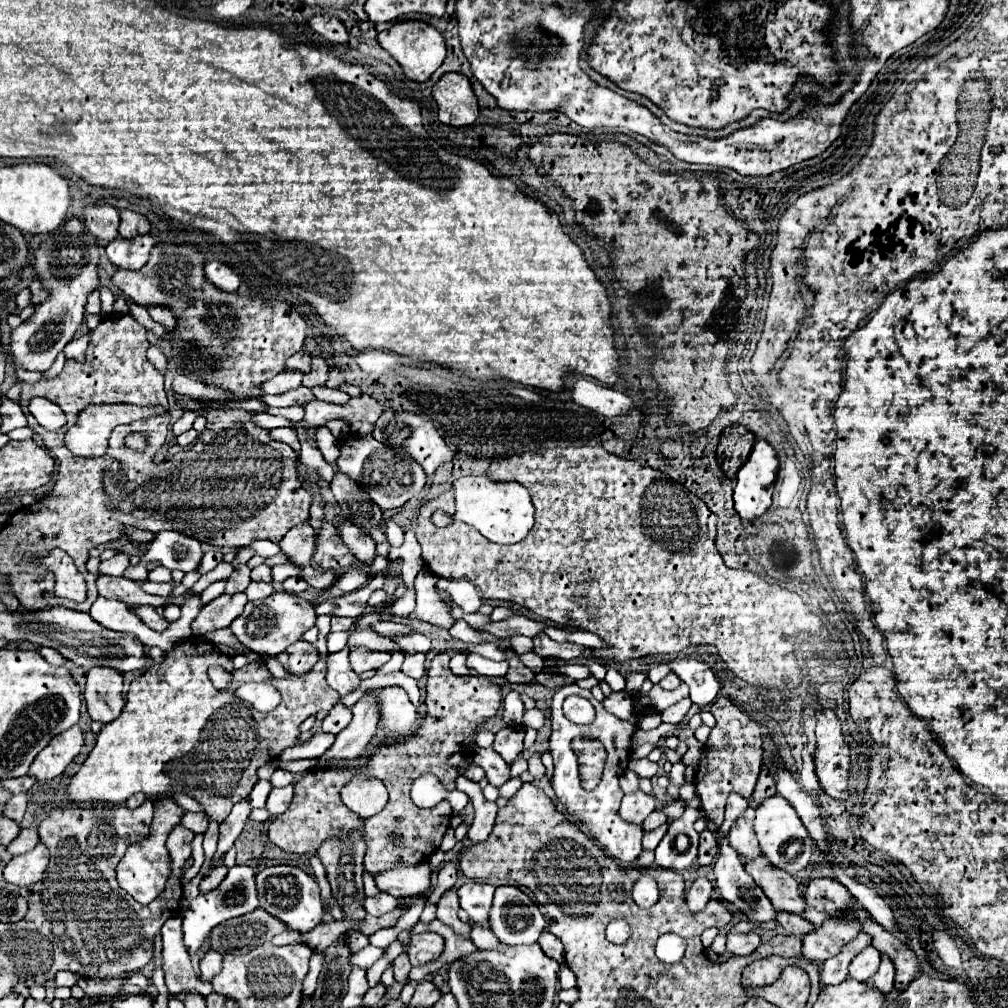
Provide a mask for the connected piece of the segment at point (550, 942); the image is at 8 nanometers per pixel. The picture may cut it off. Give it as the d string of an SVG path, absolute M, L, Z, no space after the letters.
M542 932L542 936L538 938L538 944L540 944L540 948L546 952L546 956L550 956L552 960L556 960L556 962L564 962L564 948L562 948L562 942L560 942L560 938L556 938L556 936L552 936L550 932Z

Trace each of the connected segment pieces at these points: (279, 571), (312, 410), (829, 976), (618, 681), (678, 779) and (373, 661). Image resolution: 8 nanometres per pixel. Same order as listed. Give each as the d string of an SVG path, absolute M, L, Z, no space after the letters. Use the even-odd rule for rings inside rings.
M287 562L282 565L276 565L272 568L272 583L281 584L286 578L300 576L301 570L298 566Z
M308 402L308 404L302 404L302 408L304 408L304 420L302 422L310 428L324 426L326 420L338 418L338 406L332 406L328 402Z
M860 932L852 942L848 942L840 954L836 954L834 958L826 960L822 964L822 970L820 970L820 982L826 986L826 984L840 984L846 976L848 976L848 964L852 962L852 958L864 950L864 946L870 944L870 936Z
M610 666L608 668L608 674L606 674L606 682L610 684L611 690L614 692L618 692L618 690L624 690L624 676L614 668L614 666Z
M676 762L674 766L672 766L672 770L670 770L670 782L672 784L676 784L676 786L684 786L686 782L684 782L684 770L686 770L686 766L682 764L682 762Z
M352 650L350 664L356 674L364 674L368 670L376 670L384 666L392 656L388 652L368 652L368 650Z

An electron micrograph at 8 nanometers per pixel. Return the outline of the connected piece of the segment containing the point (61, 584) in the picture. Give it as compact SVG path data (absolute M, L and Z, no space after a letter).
M54 548L46 556L42 556L38 560L38 564L42 564L44 568L48 568L54 574L54 578L56 578L54 596L68 598L74 602L84 602L86 582L66 552Z

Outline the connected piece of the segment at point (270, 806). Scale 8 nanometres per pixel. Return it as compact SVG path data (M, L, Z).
M284 786L284 788L272 788L268 800L266 800L266 810L270 812L272 818L280 816L282 812L288 810L290 802L294 796L294 788L292 786Z

